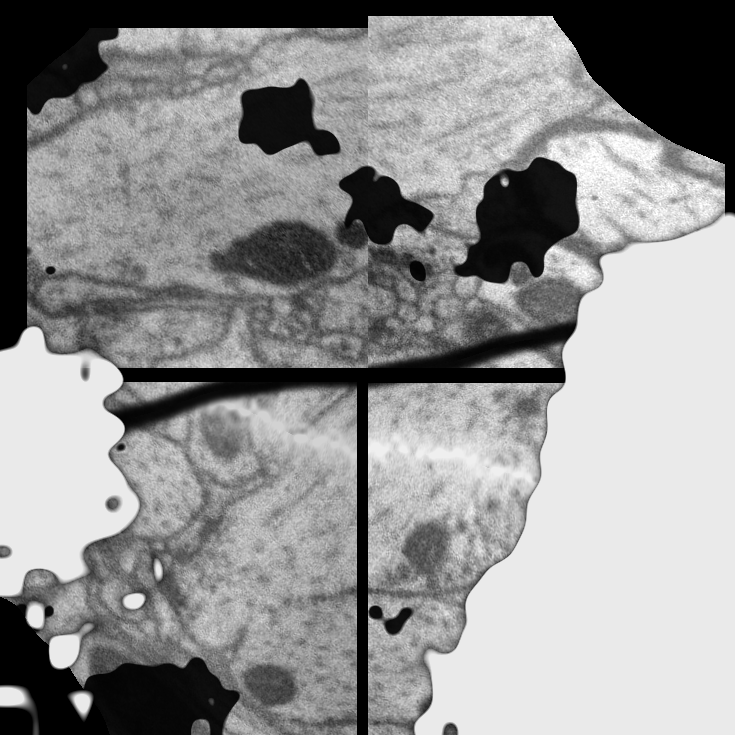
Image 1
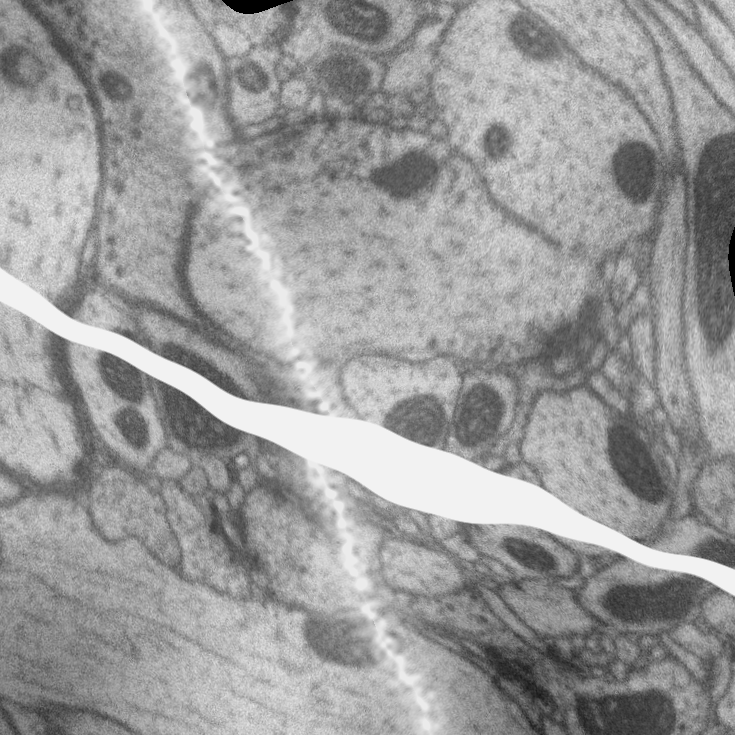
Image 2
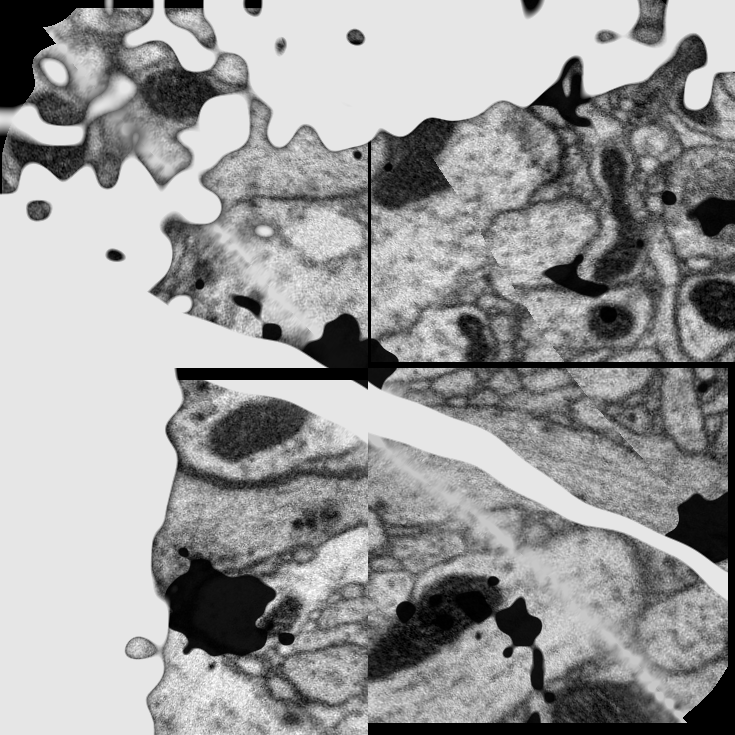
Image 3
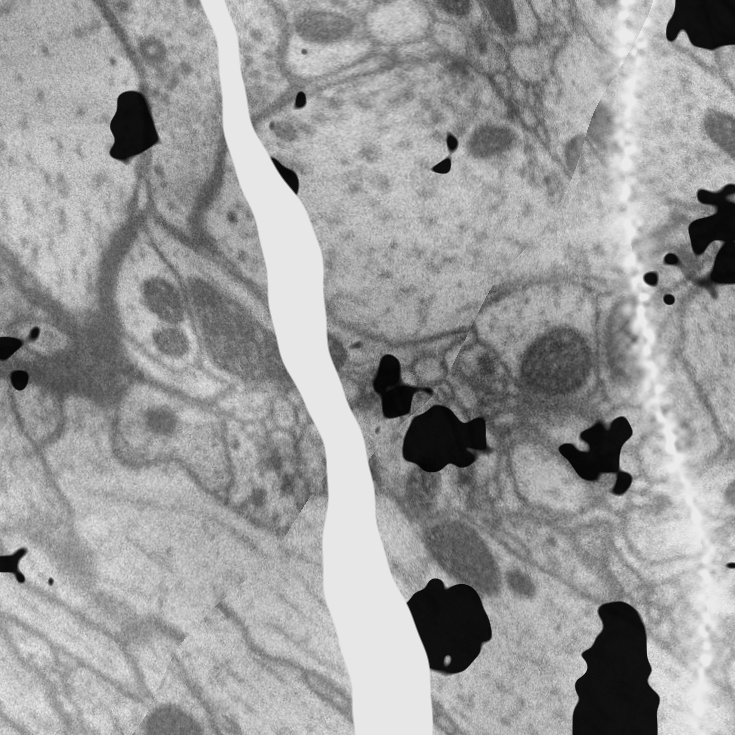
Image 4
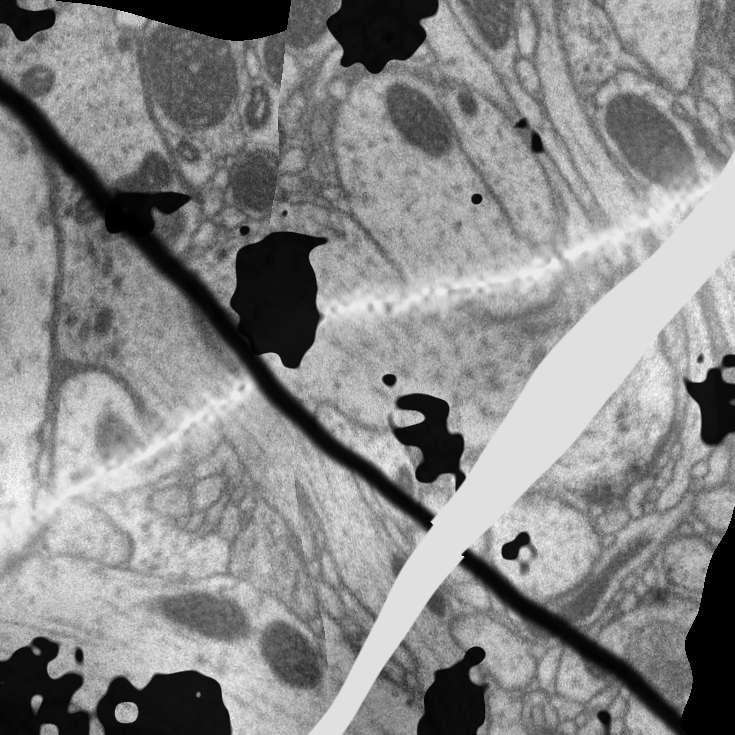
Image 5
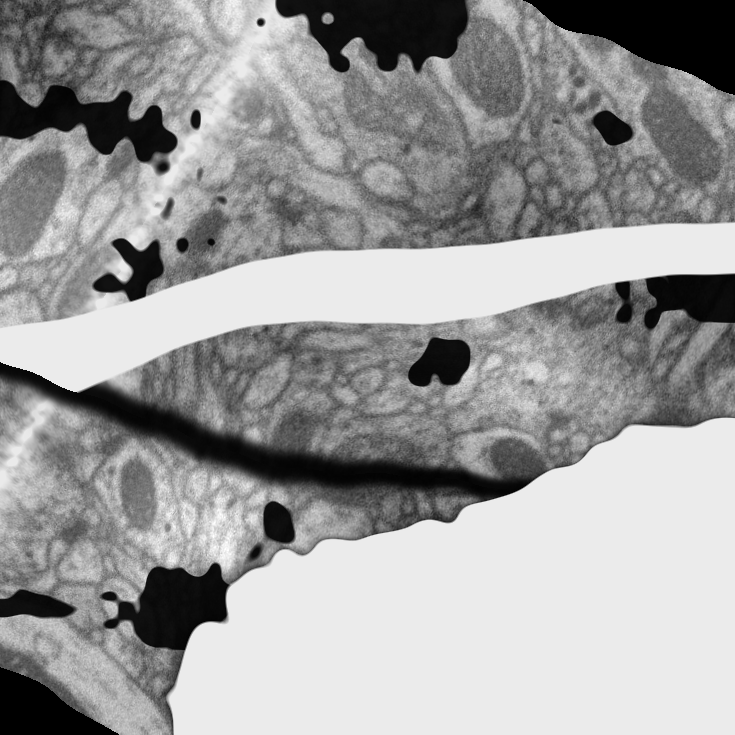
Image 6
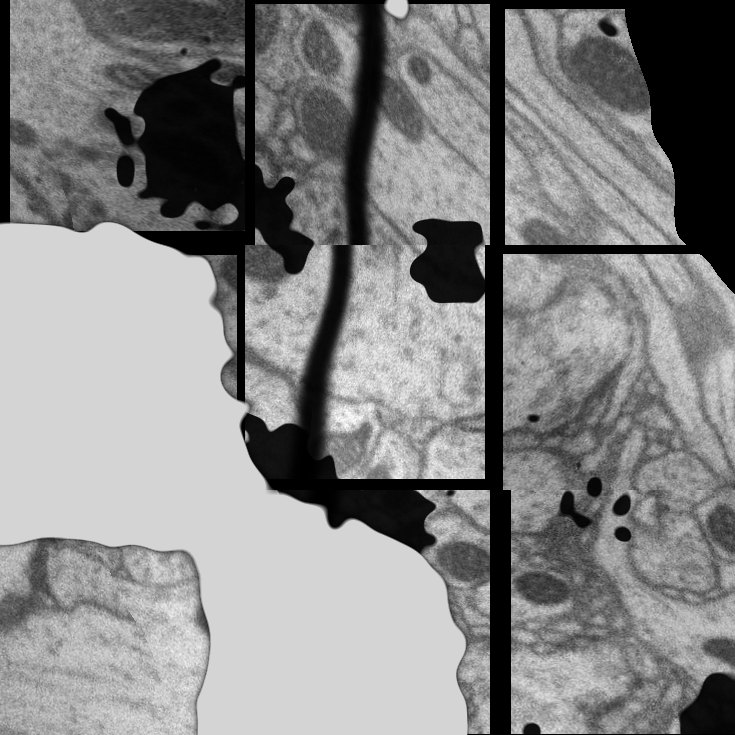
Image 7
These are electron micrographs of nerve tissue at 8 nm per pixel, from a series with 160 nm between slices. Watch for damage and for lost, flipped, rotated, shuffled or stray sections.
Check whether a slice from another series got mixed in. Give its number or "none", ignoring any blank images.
6

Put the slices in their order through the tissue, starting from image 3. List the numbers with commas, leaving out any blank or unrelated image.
3, 5, 7, 1, 2, 4

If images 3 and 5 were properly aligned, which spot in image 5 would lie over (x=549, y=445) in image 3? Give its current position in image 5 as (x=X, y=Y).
(x=440, y=642)

